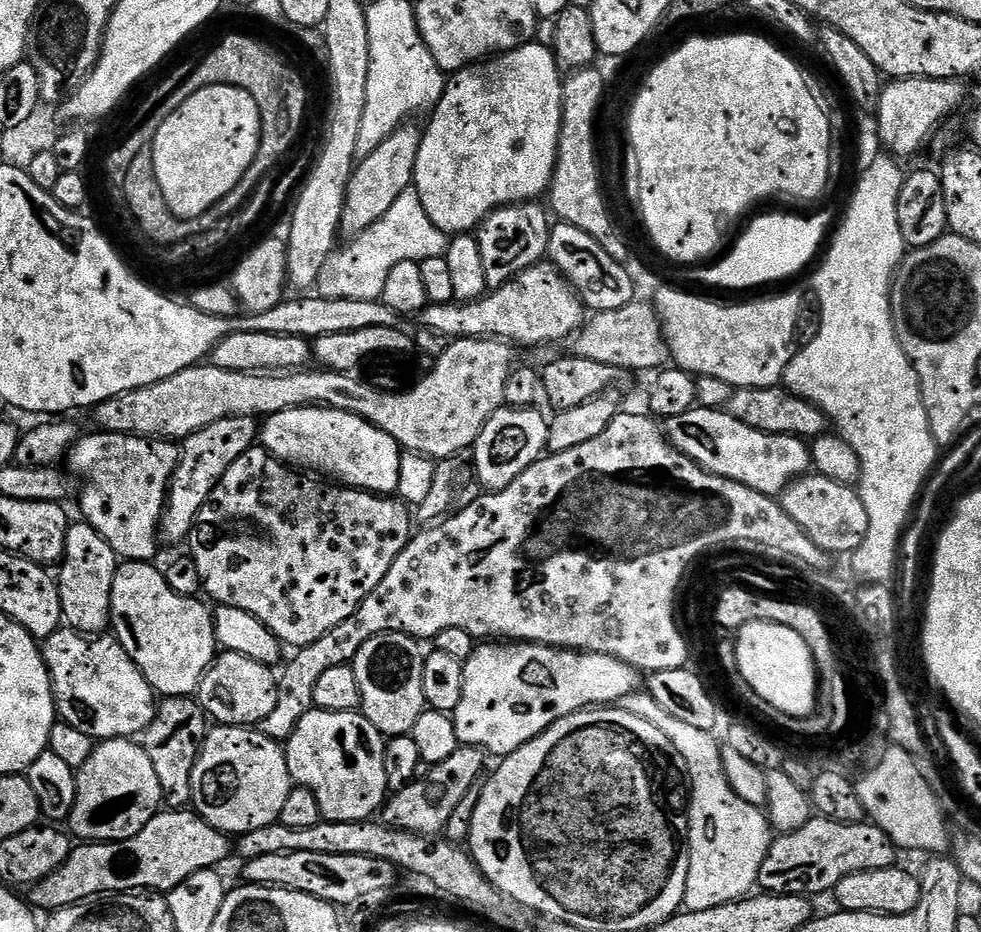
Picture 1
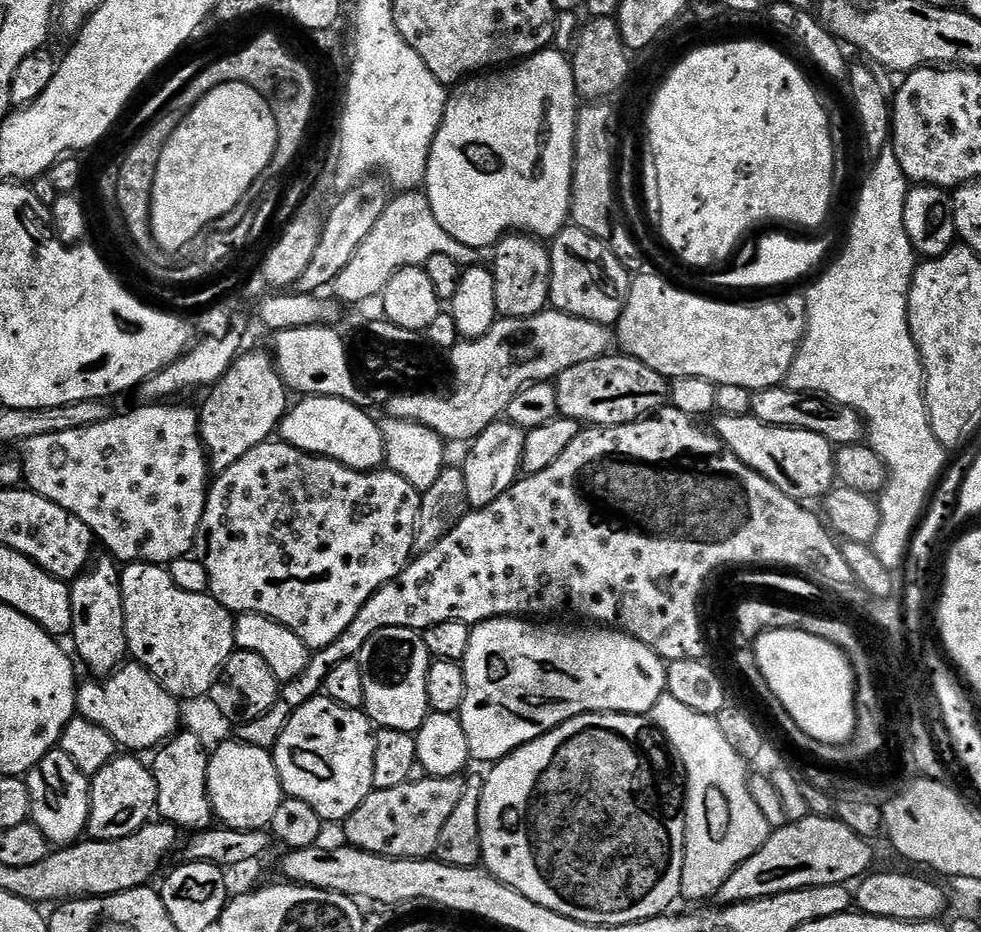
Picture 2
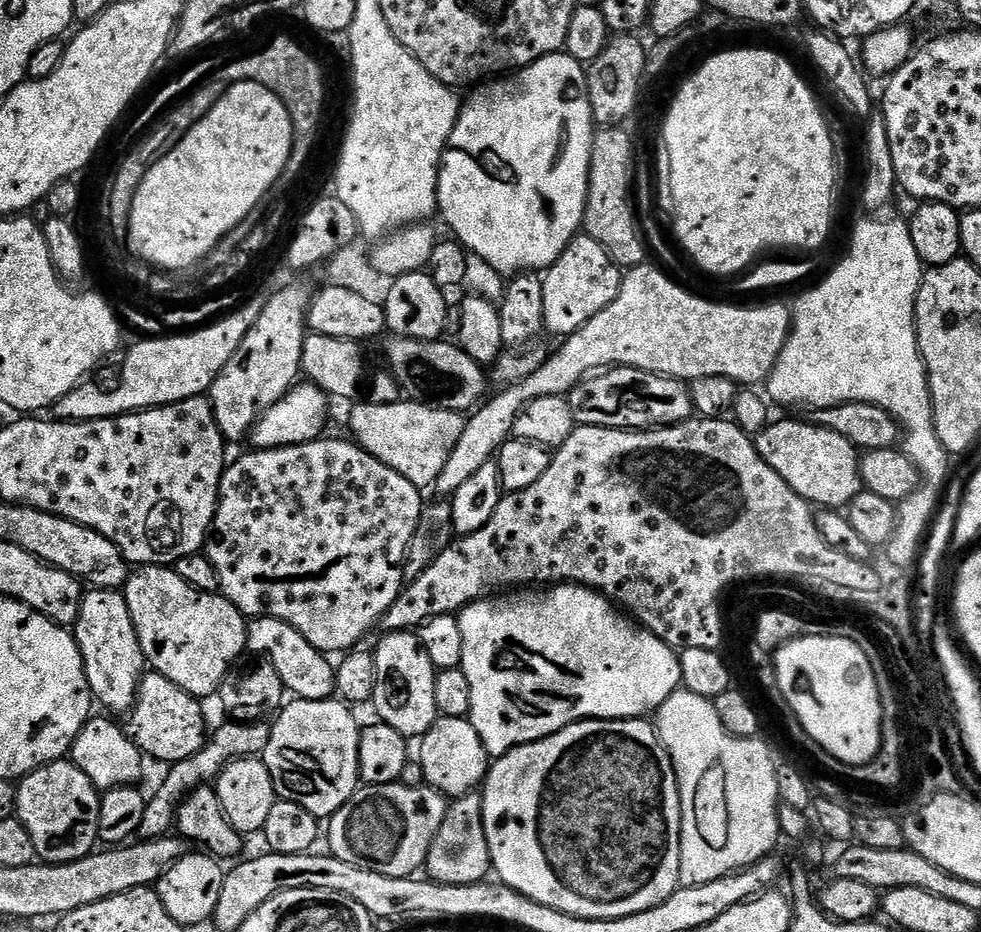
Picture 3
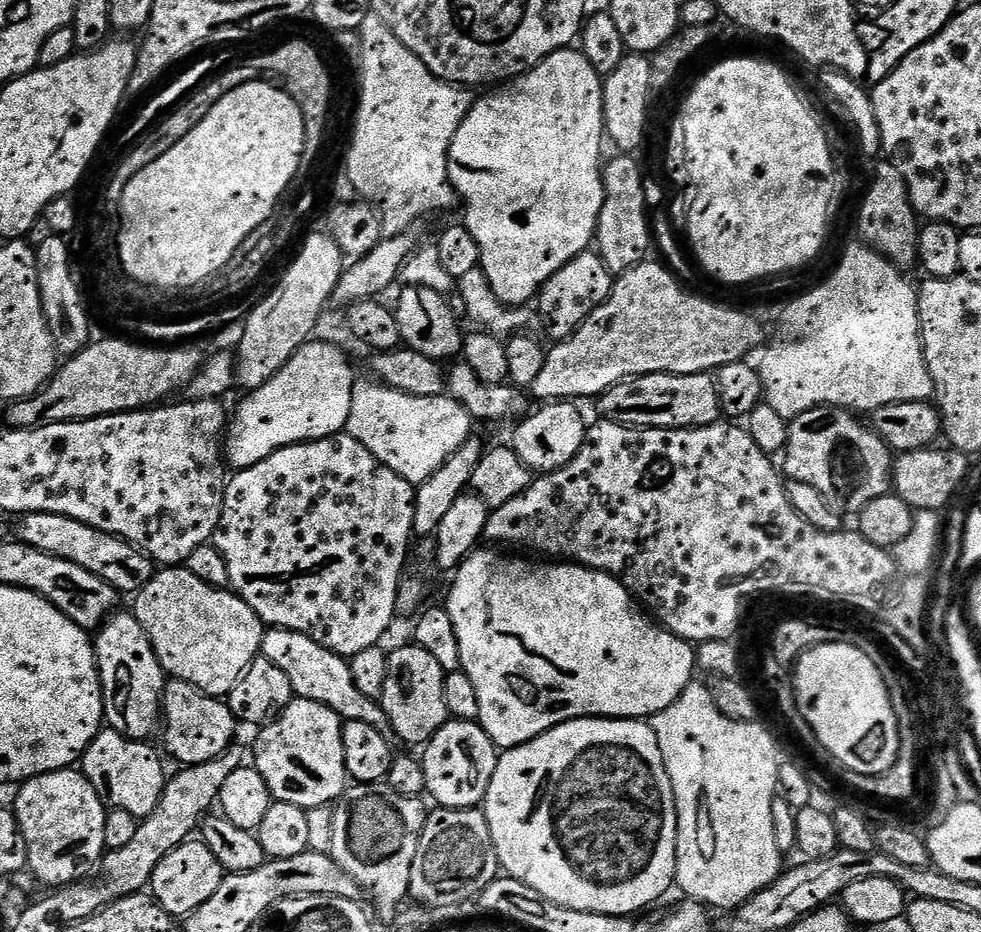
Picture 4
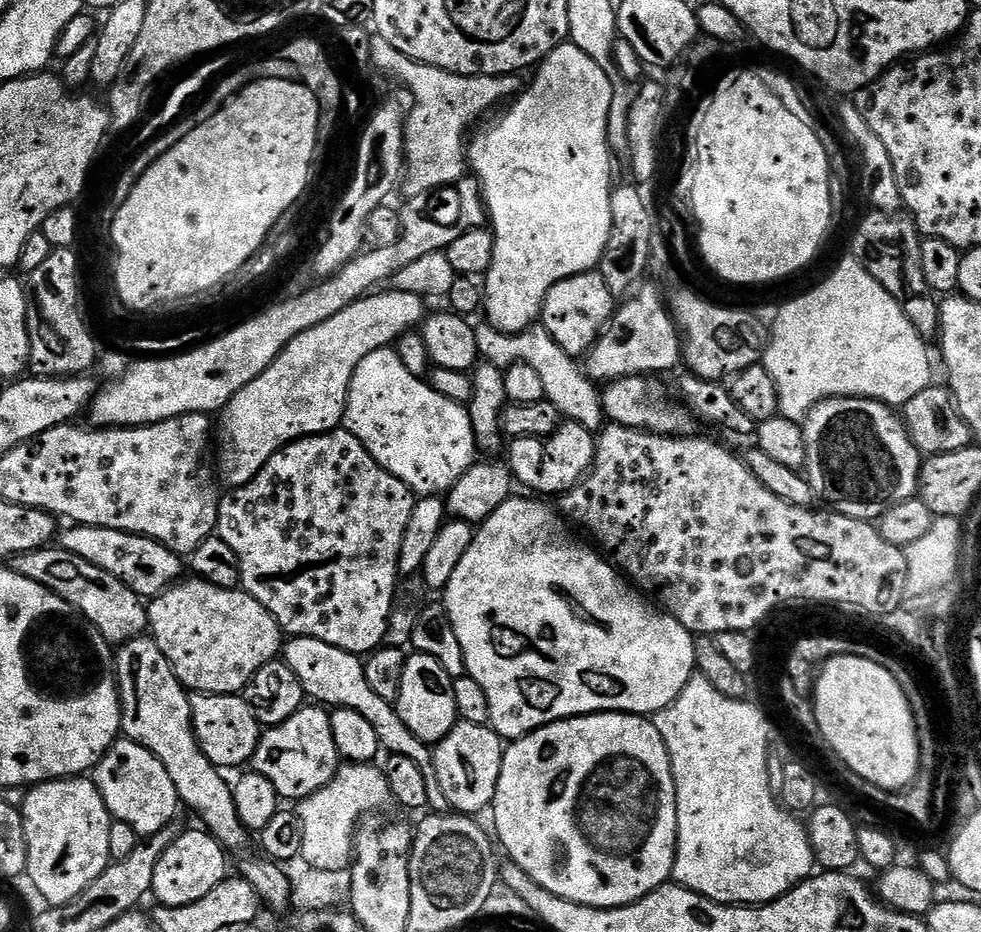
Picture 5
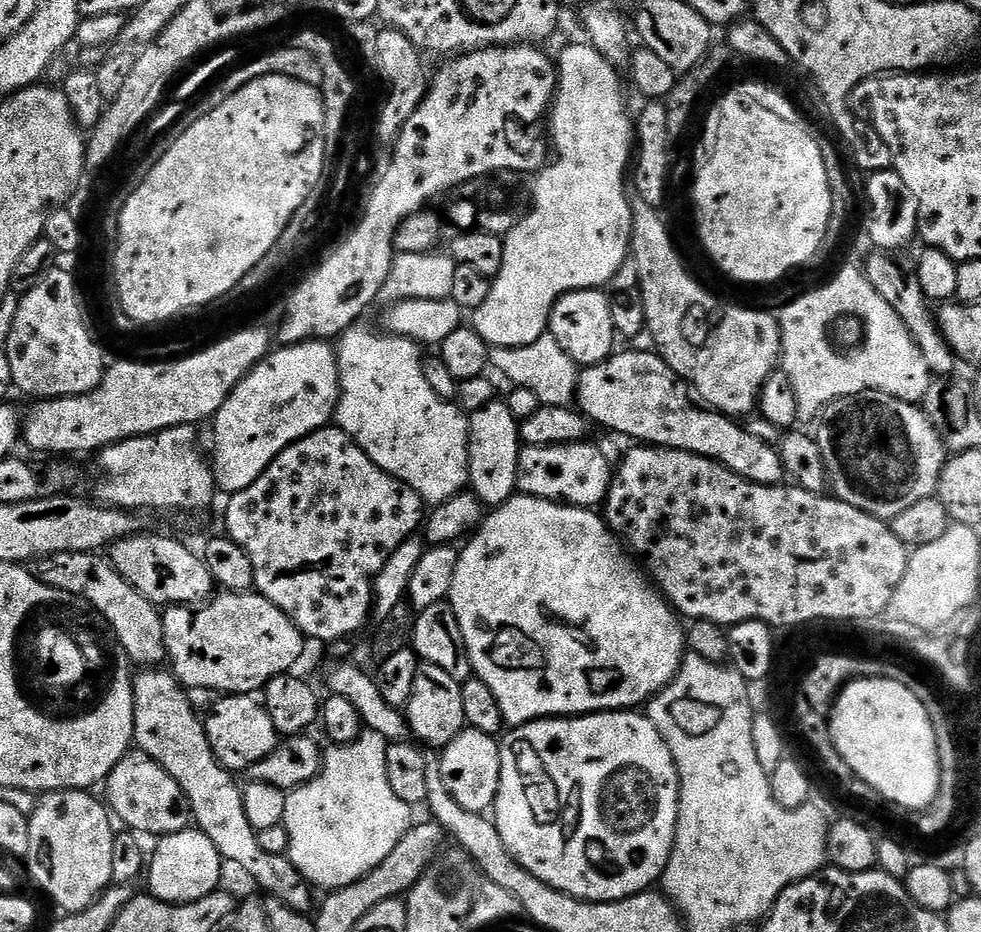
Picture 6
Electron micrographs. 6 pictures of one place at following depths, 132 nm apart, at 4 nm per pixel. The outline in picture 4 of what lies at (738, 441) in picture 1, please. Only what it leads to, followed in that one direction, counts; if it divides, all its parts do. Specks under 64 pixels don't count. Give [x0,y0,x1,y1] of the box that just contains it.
[782,406,894,514]

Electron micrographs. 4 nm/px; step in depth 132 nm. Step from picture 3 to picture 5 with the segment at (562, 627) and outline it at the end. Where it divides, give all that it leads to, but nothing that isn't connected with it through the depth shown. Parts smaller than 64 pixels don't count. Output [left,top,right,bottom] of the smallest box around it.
[442,494,697,742]

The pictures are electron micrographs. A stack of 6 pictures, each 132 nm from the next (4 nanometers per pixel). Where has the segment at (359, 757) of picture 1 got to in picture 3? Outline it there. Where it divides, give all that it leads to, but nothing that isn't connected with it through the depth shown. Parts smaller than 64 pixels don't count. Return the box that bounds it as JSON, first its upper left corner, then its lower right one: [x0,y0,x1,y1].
[262,698,362,818]

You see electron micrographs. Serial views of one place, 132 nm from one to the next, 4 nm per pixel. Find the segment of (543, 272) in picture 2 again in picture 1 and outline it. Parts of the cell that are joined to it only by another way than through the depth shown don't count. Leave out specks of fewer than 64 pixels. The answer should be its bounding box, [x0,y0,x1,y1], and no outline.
[478,202,552,289]

